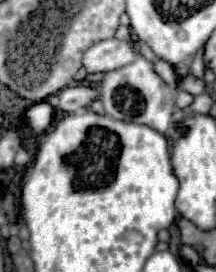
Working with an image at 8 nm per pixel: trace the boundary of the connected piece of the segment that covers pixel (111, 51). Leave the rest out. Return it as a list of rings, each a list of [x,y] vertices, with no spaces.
[[[110,38],[88,48],[82,64],[86,66],[88,74],[94,74],[94,72],[118,70],[124,64],[132,64],[132,60],[136,60],[136,44]]]

